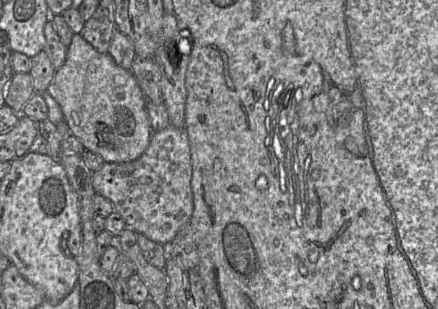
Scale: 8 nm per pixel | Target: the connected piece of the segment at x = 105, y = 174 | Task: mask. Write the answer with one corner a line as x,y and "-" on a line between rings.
171,124
153,132
149,146
136,160
104,162
92,176
95,193
112,202
126,227
162,245
169,244
190,222
194,207
191,179
188,135
185,128
176,128

